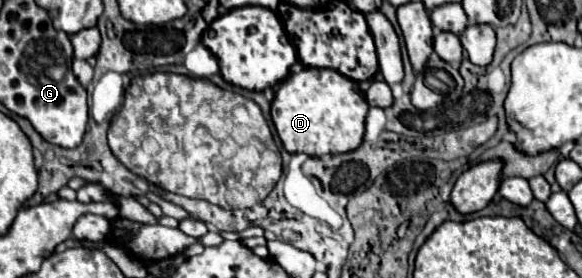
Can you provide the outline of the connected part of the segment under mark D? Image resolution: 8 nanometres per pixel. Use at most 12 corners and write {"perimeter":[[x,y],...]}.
{"perimeter":[[303,67],[271,119],[289,153],[355,151],[369,105],[335,69]]}

